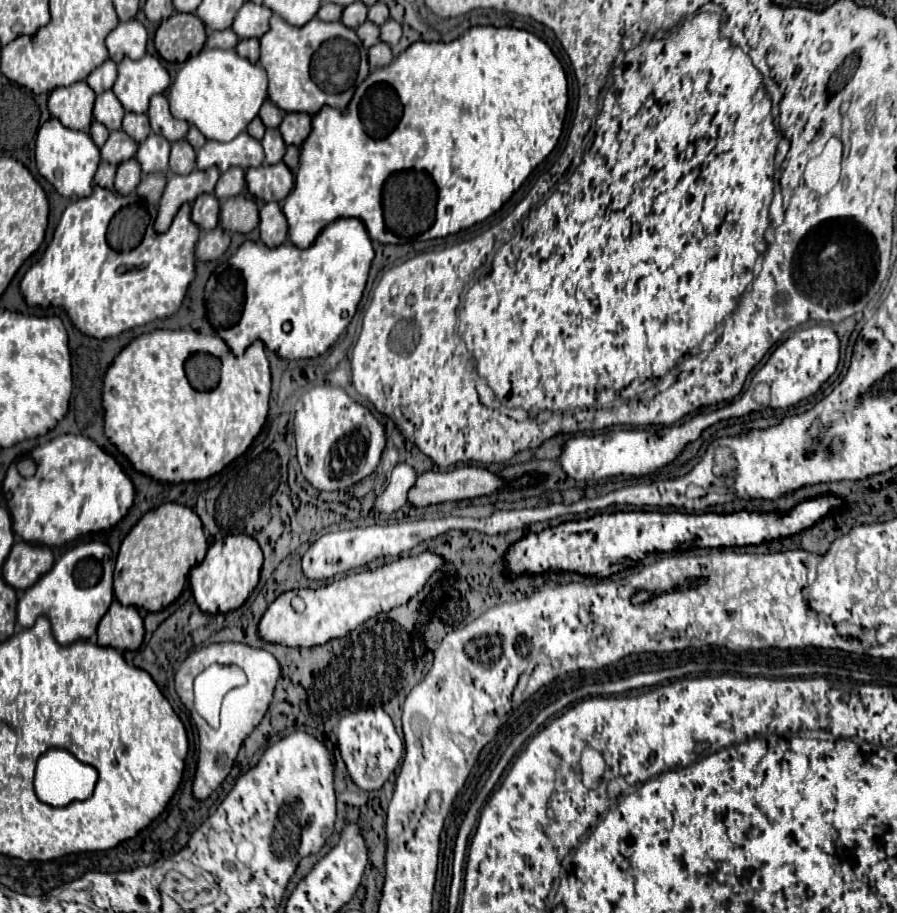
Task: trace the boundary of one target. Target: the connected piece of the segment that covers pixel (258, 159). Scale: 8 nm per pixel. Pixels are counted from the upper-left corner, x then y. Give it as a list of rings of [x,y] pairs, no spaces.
[[[241,132],[231,142],[217,142],[207,140],[207,144],[197,152],[197,168],[207,170],[209,166],[217,166],[219,172],[227,172],[231,166],[239,168],[251,168],[265,164],[265,154],[261,148],[261,142],[249,136],[247,132]]]

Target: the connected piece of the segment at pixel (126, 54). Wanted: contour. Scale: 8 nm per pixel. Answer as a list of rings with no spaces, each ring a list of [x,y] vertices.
[[[137,20],[119,22],[119,26],[107,36],[107,50],[111,60],[119,62],[123,58],[143,58],[147,46],[147,30]]]

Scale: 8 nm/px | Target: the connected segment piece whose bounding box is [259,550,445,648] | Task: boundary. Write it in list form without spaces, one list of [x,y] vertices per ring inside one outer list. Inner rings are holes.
[[[425,550],[419,556],[399,558],[375,570],[347,574],[345,578],[315,590],[305,588],[305,590],[285,592],[263,614],[259,624],[259,636],[267,642],[277,642],[283,646],[301,646],[301,648],[313,648],[333,638],[341,638],[351,630],[355,630],[361,622],[381,612],[389,612],[395,606],[403,606],[403,600],[411,600],[419,590],[423,590],[431,574],[443,568],[443,564],[445,564],[443,556]]]

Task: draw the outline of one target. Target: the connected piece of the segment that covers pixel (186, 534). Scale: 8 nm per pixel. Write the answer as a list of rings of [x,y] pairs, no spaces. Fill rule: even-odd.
[[[165,502],[149,510],[125,536],[115,564],[115,596],[123,606],[159,612],[181,594],[193,566],[201,564],[207,552],[207,538],[199,516],[181,504]]]

